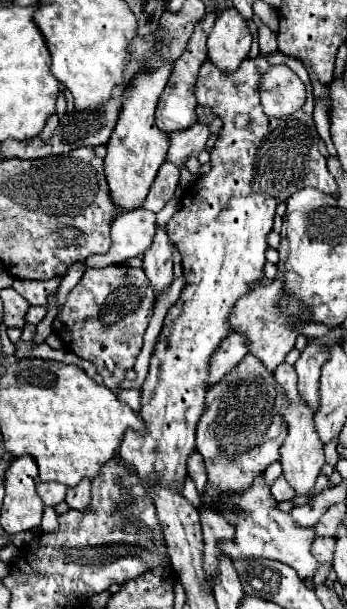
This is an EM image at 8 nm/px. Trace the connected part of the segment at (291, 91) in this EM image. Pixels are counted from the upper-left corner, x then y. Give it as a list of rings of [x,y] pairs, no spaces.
[[[275,65],[262,76],[260,81],[260,103],[266,115],[286,117],[304,105],[302,91],[304,83],[286,65]]]

